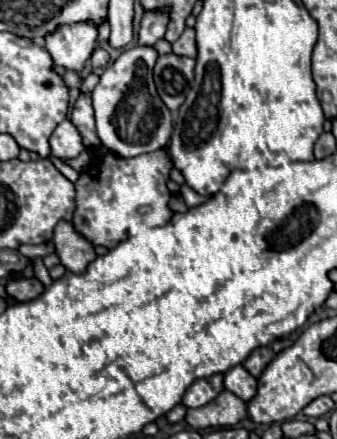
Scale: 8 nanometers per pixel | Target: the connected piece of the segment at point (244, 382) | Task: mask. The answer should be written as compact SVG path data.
M244 366L230 368L224 376L224 386L244 402L250 402L256 394L256 378Z

